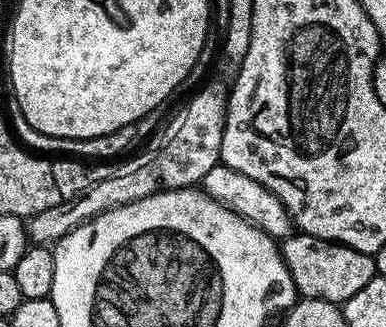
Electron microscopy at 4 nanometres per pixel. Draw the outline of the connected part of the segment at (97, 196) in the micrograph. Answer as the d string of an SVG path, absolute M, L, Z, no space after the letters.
M209 87L202 89L198 95L193 95L173 115L173 120L165 127L165 132L158 137L157 143L153 143L142 155L137 155L125 168L114 170L111 177L91 185L82 195L76 195L74 199L67 199L56 203L54 207L43 209L43 213L35 213L24 220L25 233L28 242L33 245L53 245L62 239L67 233L71 233L79 225L83 225L96 215L101 215L109 207L117 207L121 203L137 201L157 191L170 191L171 189L183 189L184 187L197 187L203 177L215 165L221 162L221 146L223 145L223 129L225 128L225 112L227 99L224 94L213 95Z

